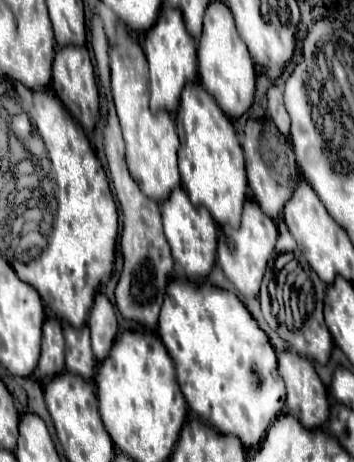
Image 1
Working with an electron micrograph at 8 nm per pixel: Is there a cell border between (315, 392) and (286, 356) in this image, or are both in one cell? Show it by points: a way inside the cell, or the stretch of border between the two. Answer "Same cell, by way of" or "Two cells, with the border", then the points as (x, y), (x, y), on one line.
Same cell, by way of (305, 370)

